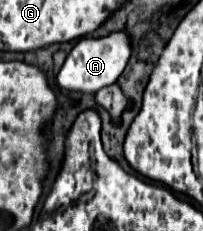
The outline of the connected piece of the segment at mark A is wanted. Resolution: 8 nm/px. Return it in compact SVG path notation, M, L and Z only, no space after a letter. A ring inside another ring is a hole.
M110 33L106 37L98 39L80 39L78 45L70 51L66 57L62 69L60 69L60 87L66 91L78 91L78 93L96 93L102 87L108 87L116 83L116 79L122 75L126 63L130 57L130 39L126 33Z

